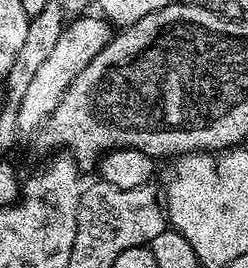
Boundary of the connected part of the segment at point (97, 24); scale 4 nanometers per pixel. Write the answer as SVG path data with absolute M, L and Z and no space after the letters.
M103 16L87 17L76 17L72 21L75 22L72 26L71 23L64 25L56 46L50 50L49 57L41 64L41 69L29 83L29 88L25 91L24 98L21 99L21 108L17 116L20 135L34 135L38 131L39 127L43 125L43 121L53 112L53 108L57 108L61 96L65 96L69 84L73 84L73 80L77 80L79 73L93 60L93 56L97 56L97 52L101 52L111 43L113 37L111 22Z

